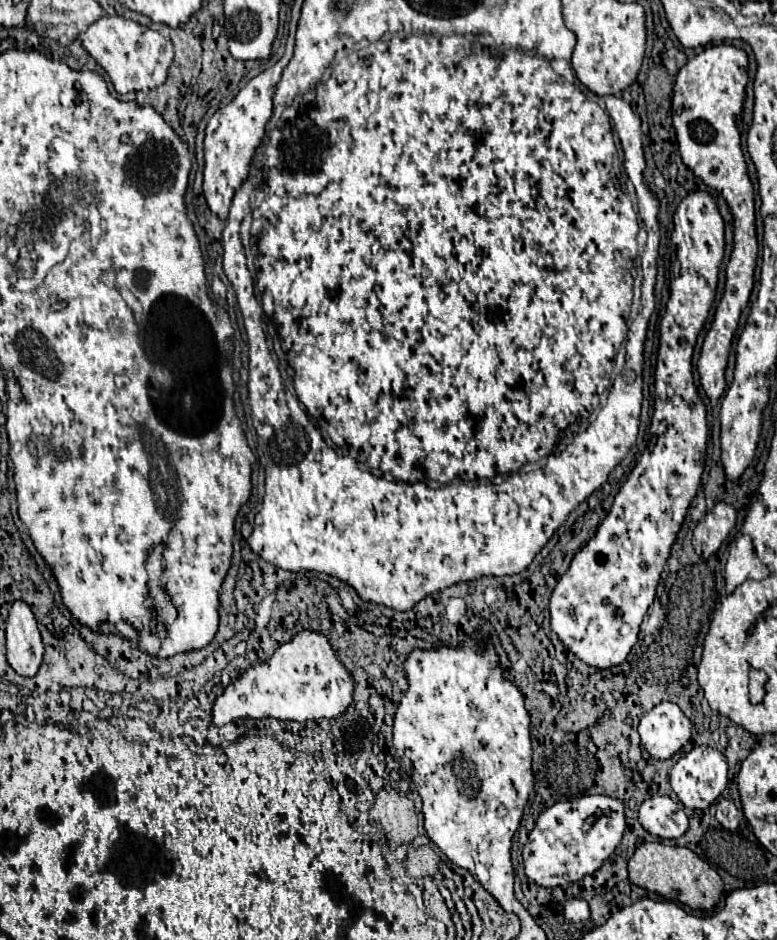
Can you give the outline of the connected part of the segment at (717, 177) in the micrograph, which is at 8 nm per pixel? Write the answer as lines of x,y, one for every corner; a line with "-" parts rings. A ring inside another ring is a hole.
711,45
705,47
701,53
697,53
677,75
677,83
675,83
675,91
673,91
673,127
677,133
677,143
679,143
679,153
683,163
687,163
687,167
705,181
707,187
715,189
719,195
725,197
725,201
729,203
733,217
735,217
735,239
733,239
733,253
727,265
727,281
725,281
725,291
723,297
717,305
715,317
713,317
713,325
705,335
705,343
701,347
701,355
699,355
699,377
701,377
701,385
707,393
707,397
711,401
717,401
727,383
725,383
725,367
727,367
727,357
731,351
731,341
733,335
737,331
739,325
739,317
741,311
747,307
749,303
749,295
753,289
753,271
757,265
757,253
759,253
759,243
757,243
757,231
755,231
755,191
753,191
753,183
749,179
749,171
747,171
747,163
743,157
743,149
741,149
741,115
743,115
743,103
745,103
745,85
749,81
749,59
747,53
743,49
737,49
733,45
-
685,105
685,109
679,113
679,107

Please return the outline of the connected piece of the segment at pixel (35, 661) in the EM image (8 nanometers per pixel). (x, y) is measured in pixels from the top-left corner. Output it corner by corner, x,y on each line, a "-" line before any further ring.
15,601
7,619
7,661
23,677
37,675
43,663
43,641
37,619
25,601

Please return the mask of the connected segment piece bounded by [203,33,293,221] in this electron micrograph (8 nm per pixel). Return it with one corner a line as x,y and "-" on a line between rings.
293,33
287,39
287,49
283,57
257,77
253,77
239,93
237,97
215,111
215,115
209,119
205,129
205,141
203,141
203,155
205,155
205,169
203,169
203,195
213,215
219,219
227,219
227,211
231,207
231,199
235,195
235,189
247,179
249,175
249,163
259,147
263,135
265,135
265,123
271,117
273,109
273,93
275,85
281,79
283,69
287,67
289,59
293,55

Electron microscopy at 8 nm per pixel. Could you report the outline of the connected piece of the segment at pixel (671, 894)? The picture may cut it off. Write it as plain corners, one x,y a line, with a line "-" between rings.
643,843
637,847
635,855
629,859
629,879
637,887
651,893
659,893
669,901
683,903
697,911
713,911
723,893
723,881
719,873
699,859
691,849
665,843

